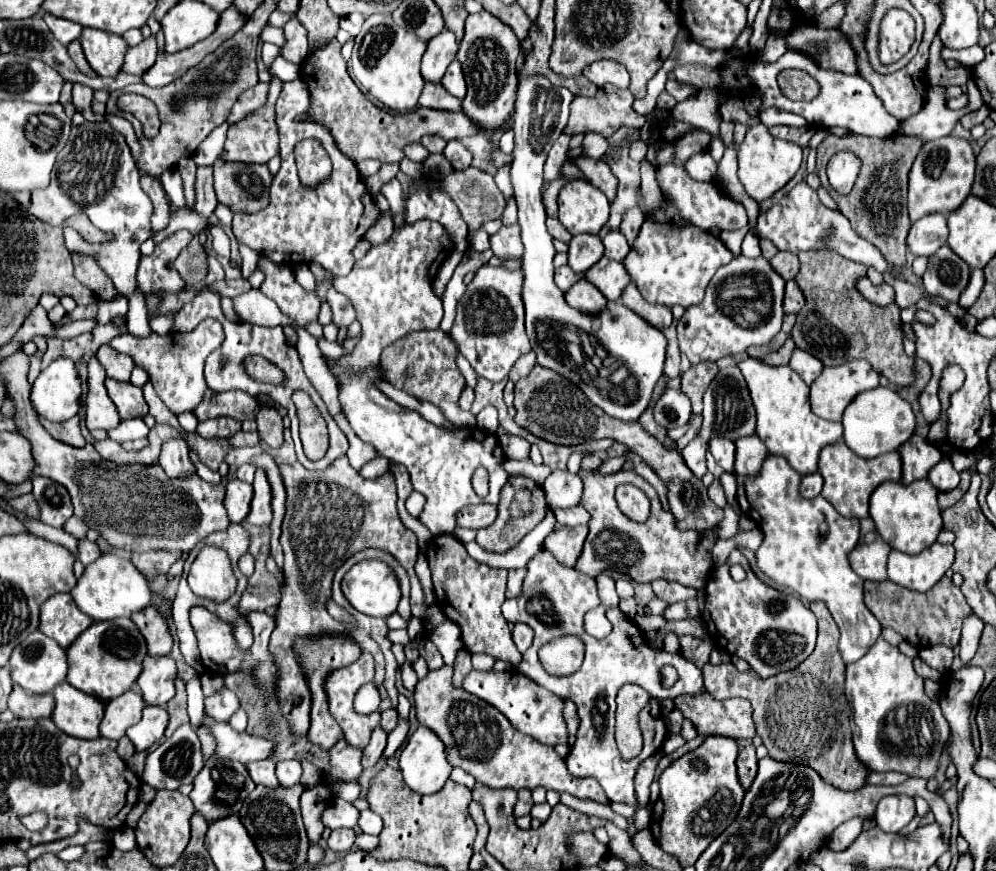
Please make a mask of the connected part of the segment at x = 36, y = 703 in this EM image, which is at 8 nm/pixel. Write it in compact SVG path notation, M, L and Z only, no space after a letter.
M13 685L13 693L9 695L9 711L15 715L15 717L21 717L21 719L41 719L41 717L49 717L51 711L55 707L55 701L53 701L53 695L29 695L25 693L19 685Z

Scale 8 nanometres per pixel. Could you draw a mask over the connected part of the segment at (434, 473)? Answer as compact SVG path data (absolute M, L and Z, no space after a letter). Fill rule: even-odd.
M379 369L365 373L349 373L335 377L339 389L339 405L355 435L371 443L383 457L393 463L401 463L411 473L413 489L427 497L425 509L419 515L421 523L429 527L433 535L453 533L457 527L455 513L471 503L499 503L499 491L507 483L507 473L501 463L505 455L499 447L499 439L479 428L443 431L433 423L425 421L417 411L405 409L381 393L373 383L371 375L381 375ZM477 467L485 467L489 473L489 494L486 499L479 497L471 487L471 475Z

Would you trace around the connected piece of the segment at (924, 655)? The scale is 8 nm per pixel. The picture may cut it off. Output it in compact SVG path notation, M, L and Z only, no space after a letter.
M935 645L929 649L921 649L919 657L933 669L937 671L949 671L951 663L953 663L953 651L945 645Z

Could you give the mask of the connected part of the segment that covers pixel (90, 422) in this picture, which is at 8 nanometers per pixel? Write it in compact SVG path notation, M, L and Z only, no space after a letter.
M93 355L89 359L89 379L87 379L89 395L87 395L87 409L85 409L85 421L91 431L95 431L95 429L109 431L109 429L117 427L117 423L119 423L117 409L115 409L113 401L109 399L107 389L103 385L105 379L107 379L107 375L105 375L97 355Z

